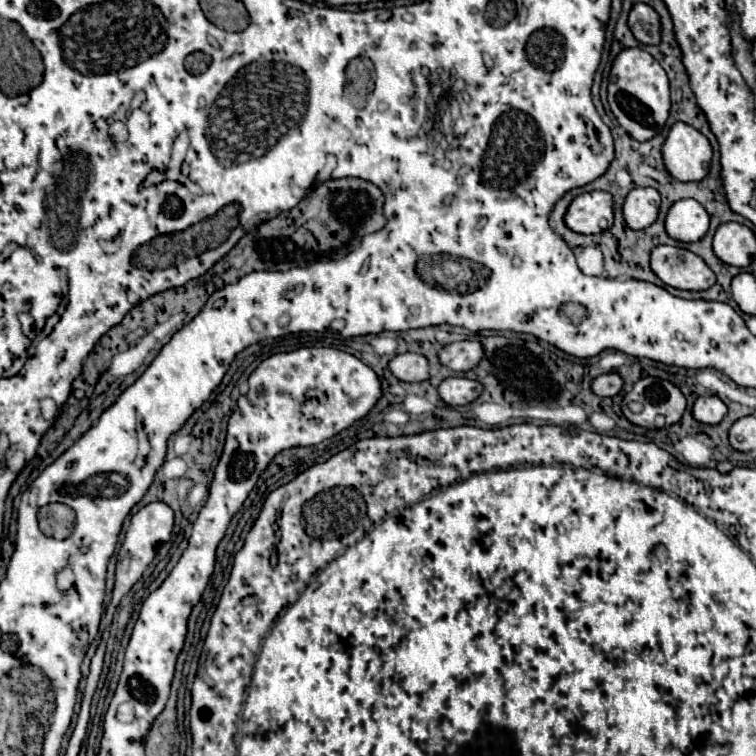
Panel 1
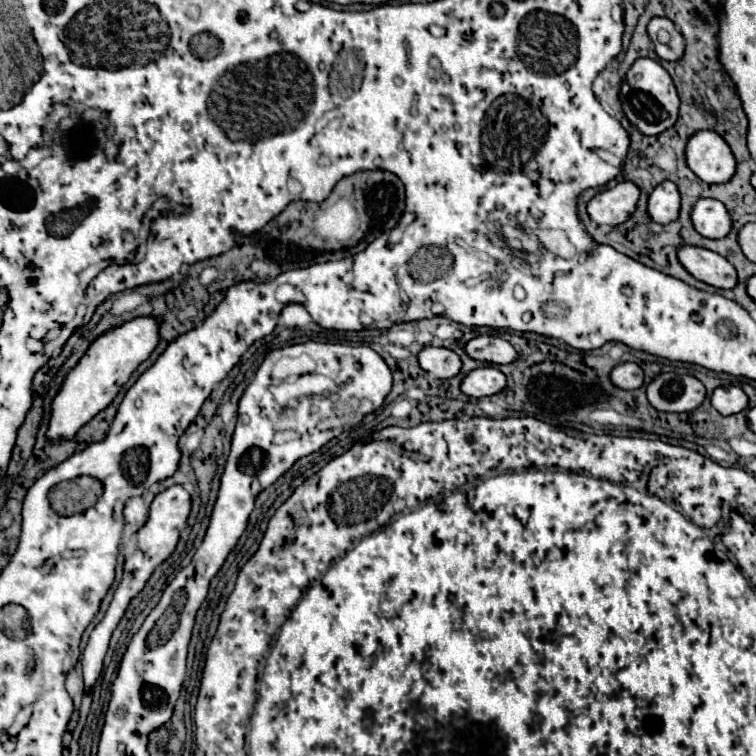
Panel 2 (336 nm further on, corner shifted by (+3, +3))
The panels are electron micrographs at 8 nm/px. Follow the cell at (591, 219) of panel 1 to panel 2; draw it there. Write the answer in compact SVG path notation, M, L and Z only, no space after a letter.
M620 182L618 186L596 194L588 202L588 214L600 226L618 226L636 210L638 196L640 188L634 182Z

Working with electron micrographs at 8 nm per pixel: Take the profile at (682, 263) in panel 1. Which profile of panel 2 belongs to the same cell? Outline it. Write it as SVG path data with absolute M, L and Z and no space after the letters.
M680 246L678 260L694 278L714 288L734 288L738 284L736 268L724 256L712 250L696 246Z

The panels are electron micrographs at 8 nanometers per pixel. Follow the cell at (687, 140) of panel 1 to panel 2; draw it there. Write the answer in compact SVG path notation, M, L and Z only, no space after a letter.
M700 130L688 140L686 160L690 170L708 184L724 184L736 172L730 146L714 130Z

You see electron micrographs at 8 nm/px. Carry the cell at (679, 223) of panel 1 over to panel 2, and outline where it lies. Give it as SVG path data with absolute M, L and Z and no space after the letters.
M700 198L692 212L692 224L704 238L724 238L732 228L732 218L720 200Z

